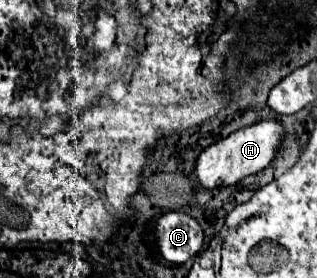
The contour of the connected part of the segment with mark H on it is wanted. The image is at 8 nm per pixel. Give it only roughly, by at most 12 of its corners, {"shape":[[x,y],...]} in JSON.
{"shape":[[276,119],[206,147],[194,175],[204,189],[234,185],[274,159]]}

